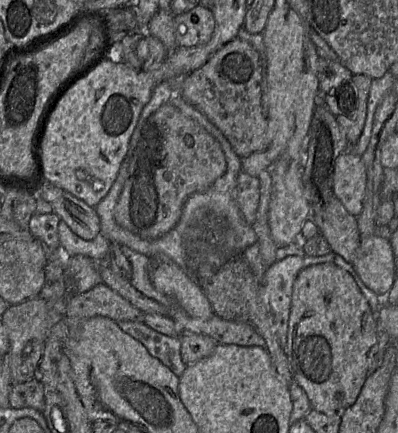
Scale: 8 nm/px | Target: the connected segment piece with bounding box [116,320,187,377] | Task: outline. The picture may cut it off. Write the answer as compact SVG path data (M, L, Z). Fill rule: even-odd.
M117 321L118 327L140 342L148 354L161 362L177 377L183 373L185 365L180 356L180 337L161 334L143 322Z

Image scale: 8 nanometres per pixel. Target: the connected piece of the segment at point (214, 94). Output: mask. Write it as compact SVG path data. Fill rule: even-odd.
M235 37L215 52L200 68L183 81L181 97L202 112L225 136L235 154L240 157L263 151L270 145L270 130L262 103L263 73L259 52L247 41Z

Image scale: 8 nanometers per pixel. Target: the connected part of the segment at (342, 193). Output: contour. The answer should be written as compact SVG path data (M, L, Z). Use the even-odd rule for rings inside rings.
M351 151L340 154L335 162L333 190L349 213L358 217L363 209L367 171L362 158Z

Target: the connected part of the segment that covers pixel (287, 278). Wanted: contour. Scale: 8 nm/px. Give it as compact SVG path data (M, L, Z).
M330 251L328 254L321 256L321 257L304 257L302 255L293 255L287 256L282 259L277 259L273 264L271 264L260 282L260 291L263 298L264 303L266 304L274 325L274 332L278 337L283 348L285 347L286 337L287 337L287 329L288 329L288 319L289 319L289 312L291 306L291 296L293 290L294 281L298 275L298 273L309 266L320 265L325 263L333 263L338 267L348 271L352 274L353 278L355 279L359 289L361 290L362 294L366 298L372 312L377 314L380 305L382 304L382 298L376 295L373 291L371 291L368 287L364 285L360 277L358 276L354 266L352 263L347 262L343 257L340 255Z

